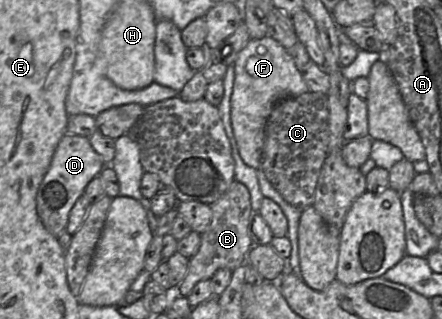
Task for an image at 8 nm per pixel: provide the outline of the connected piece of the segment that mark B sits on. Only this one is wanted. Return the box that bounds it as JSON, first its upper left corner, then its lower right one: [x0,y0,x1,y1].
[176,180,253,297]

